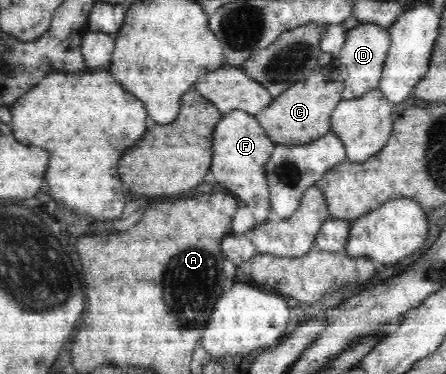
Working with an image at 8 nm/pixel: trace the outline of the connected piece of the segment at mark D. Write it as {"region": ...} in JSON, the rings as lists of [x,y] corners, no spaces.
{"region":[[[366,22],[350,29],[346,43],[342,46],[337,59],[339,63],[336,75],[342,81],[342,100],[346,98],[356,98],[368,90],[379,89],[382,71],[384,71],[384,61],[388,57],[389,31],[382,28],[380,24]]]}

